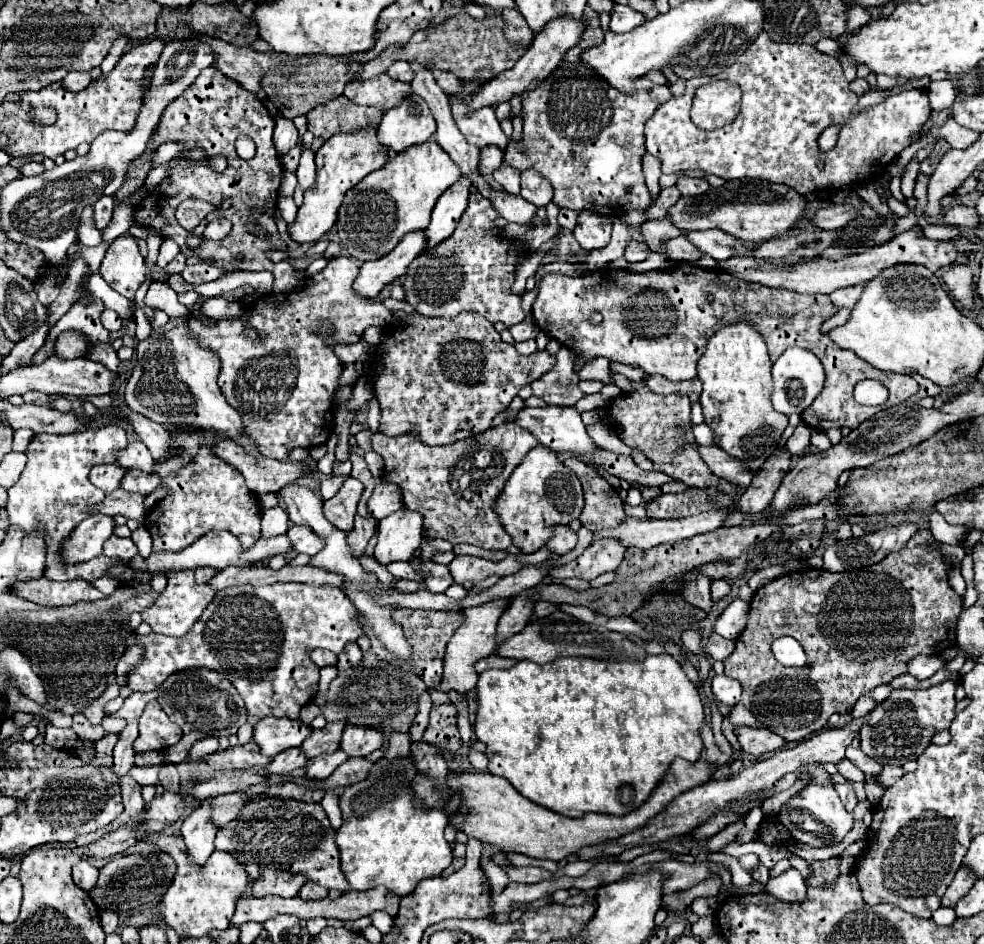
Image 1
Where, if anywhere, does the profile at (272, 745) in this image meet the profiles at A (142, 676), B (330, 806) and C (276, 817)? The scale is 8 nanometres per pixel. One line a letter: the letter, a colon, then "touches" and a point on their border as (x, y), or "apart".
A: touches (279, 717)
B: apart
C: apart

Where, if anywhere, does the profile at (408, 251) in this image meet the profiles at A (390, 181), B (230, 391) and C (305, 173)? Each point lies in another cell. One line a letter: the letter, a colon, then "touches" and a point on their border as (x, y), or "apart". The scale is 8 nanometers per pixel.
A: touches (393, 248)
B: touches (353, 288)
C: apart

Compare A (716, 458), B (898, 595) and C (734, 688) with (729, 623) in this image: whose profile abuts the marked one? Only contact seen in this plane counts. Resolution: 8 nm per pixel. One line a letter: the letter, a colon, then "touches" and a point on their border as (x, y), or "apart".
A: apart
B: touches (746, 622)
C: apart

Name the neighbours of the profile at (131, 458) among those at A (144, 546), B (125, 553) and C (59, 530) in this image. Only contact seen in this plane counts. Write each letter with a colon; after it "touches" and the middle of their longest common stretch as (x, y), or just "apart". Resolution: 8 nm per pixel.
A: apart
B: apart
C: touches (118, 451)

